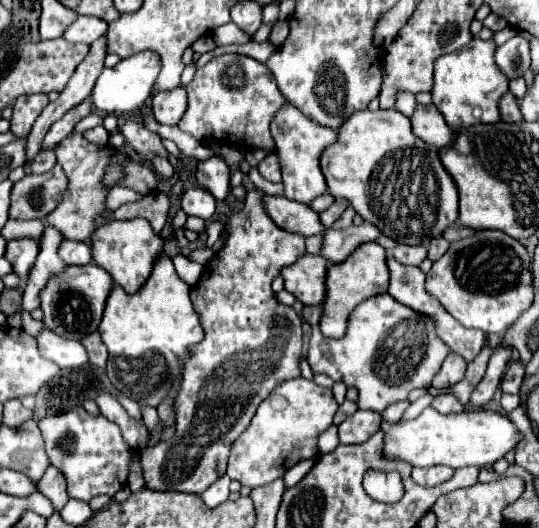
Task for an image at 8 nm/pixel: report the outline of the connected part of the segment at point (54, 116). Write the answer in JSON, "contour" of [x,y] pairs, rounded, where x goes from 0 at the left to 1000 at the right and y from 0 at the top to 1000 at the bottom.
{"contour":[[[186,70],[182,78],[174,78],[167,85],[163,104],[156,108],[156,116],[145,123],[145,131],[137,134],[137,142],[130,146],[122,169],[111,176],[111,184],[104,191],[96,191],[78,218],[71,222],[71,229],[63,233],[59,252],[48,259],[52,275],[48,286],[56,290],[52,305],[59,305],[71,290],[71,267],[78,267],[78,252],[85,252],[85,244],[93,244],[93,237],[100,229],[108,229],[122,210],[130,210],[134,203],[141,203],[145,195],[152,195],[156,188],[167,184],[171,169],[174,169],[174,153],[182,150],[182,138],[193,127],[193,70]]]}

